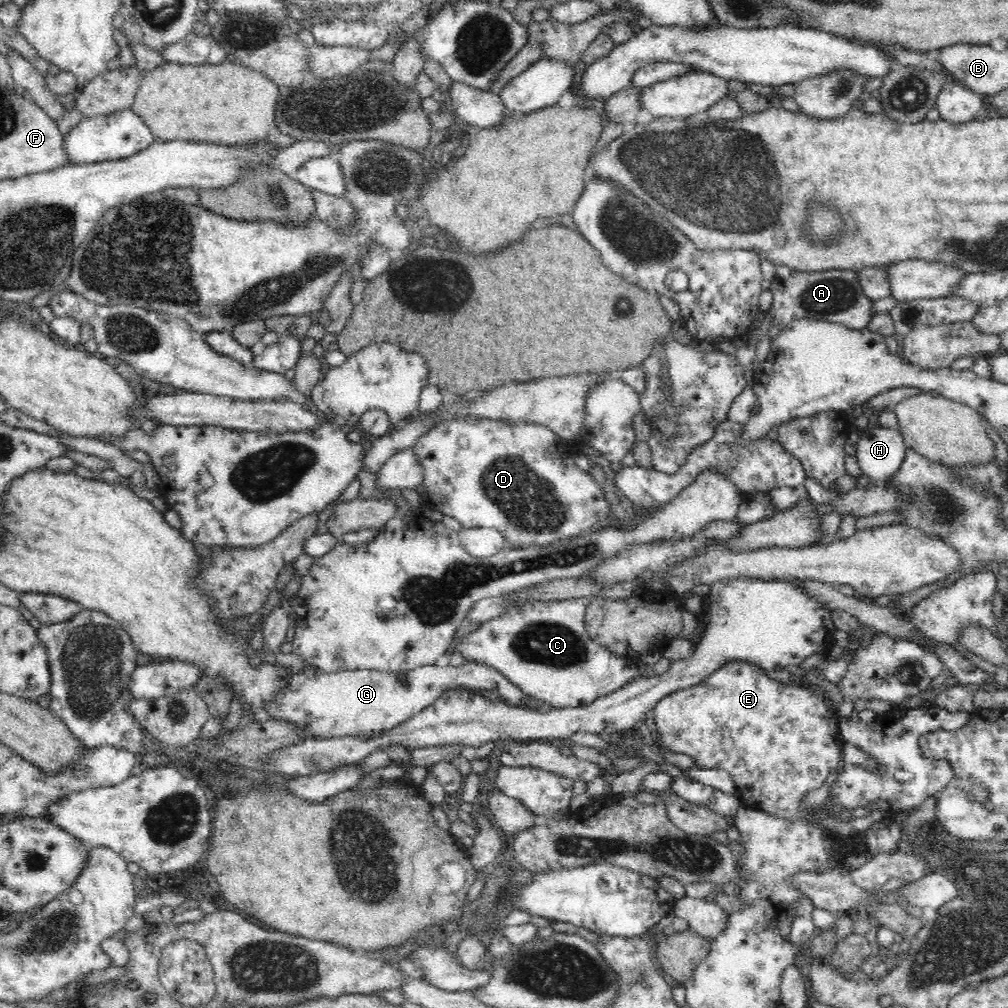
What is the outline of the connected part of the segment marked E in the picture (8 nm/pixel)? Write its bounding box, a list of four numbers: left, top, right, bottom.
[653,661,842,825]

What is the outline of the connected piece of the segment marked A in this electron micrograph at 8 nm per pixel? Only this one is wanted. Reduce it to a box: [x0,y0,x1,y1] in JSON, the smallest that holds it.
[769,269,876,330]

